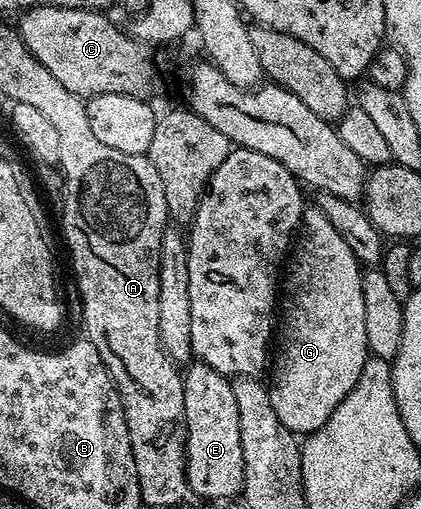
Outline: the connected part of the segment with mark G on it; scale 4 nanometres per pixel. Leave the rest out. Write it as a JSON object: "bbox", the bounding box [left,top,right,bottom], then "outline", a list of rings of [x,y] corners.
{"bbox":[268,205,370,437],"outline":[[[315,205],[309,206],[304,212],[302,230],[295,240],[294,250],[291,252],[290,262],[287,264],[286,274],[282,279],[283,294],[285,291],[288,296],[286,296],[285,299],[283,296],[282,310],[278,315],[278,343],[280,339],[280,348],[278,348],[277,351],[275,348],[274,358],[270,363],[273,371],[272,383],[270,382],[270,386],[268,387],[270,405],[274,405],[274,413],[278,413],[278,421],[282,421],[282,425],[286,425],[286,429],[290,429],[297,436],[307,437],[311,435],[313,431],[317,431],[322,425],[326,425],[330,413],[334,413],[334,409],[348,396],[350,389],[354,389],[354,385],[358,381],[358,377],[364,368],[364,363],[370,357],[368,342],[366,341],[366,309],[362,306],[361,274],[362,264],[354,257],[354,253],[350,253],[350,245],[346,245],[346,241],[342,241],[342,233],[338,233],[338,229],[334,229],[334,225],[330,225],[330,221],[320,212],[319,207]]]}

